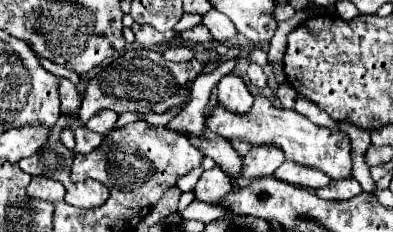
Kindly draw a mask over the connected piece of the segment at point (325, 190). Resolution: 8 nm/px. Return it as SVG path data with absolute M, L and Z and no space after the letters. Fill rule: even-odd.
M348 177L348 179L338 179L338 181L330 181L330 185L322 187L318 191L318 197L322 199L336 199L336 201L342 201L342 199L352 199L356 195L362 193L362 185Z

